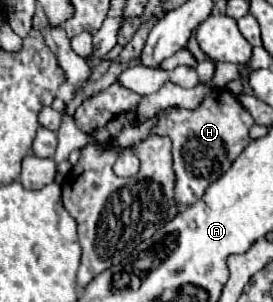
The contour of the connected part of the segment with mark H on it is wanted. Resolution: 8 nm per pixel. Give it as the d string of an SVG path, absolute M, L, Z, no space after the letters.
M214 89L196 111L170 109L160 117L152 133L168 135L172 139L178 205L196 203L204 195L206 187L230 169L234 159L250 143L248 131L252 125L252 115L248 115L248 111L240 107L238 99L228 89Z

